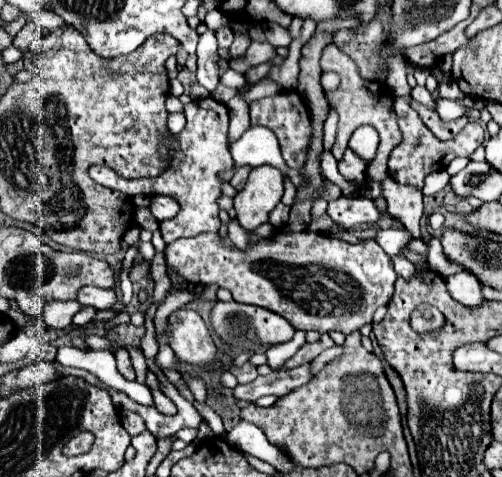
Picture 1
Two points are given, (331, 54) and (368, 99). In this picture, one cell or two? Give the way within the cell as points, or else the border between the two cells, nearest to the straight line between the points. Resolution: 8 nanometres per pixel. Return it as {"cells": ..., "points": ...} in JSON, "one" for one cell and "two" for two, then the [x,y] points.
{"cells":"one","points":[[353,81]]}

